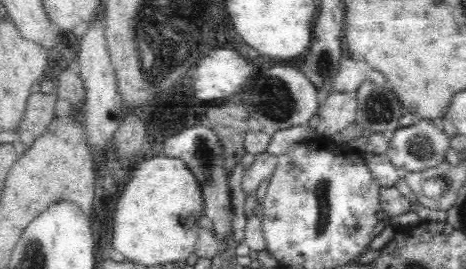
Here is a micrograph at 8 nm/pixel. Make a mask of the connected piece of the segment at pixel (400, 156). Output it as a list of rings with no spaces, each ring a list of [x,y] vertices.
[[[418,120],[416,124],[400,127],[390,136],[387,155],[399,170],[421,172],[445,159],[449,138],[437,124]]]

